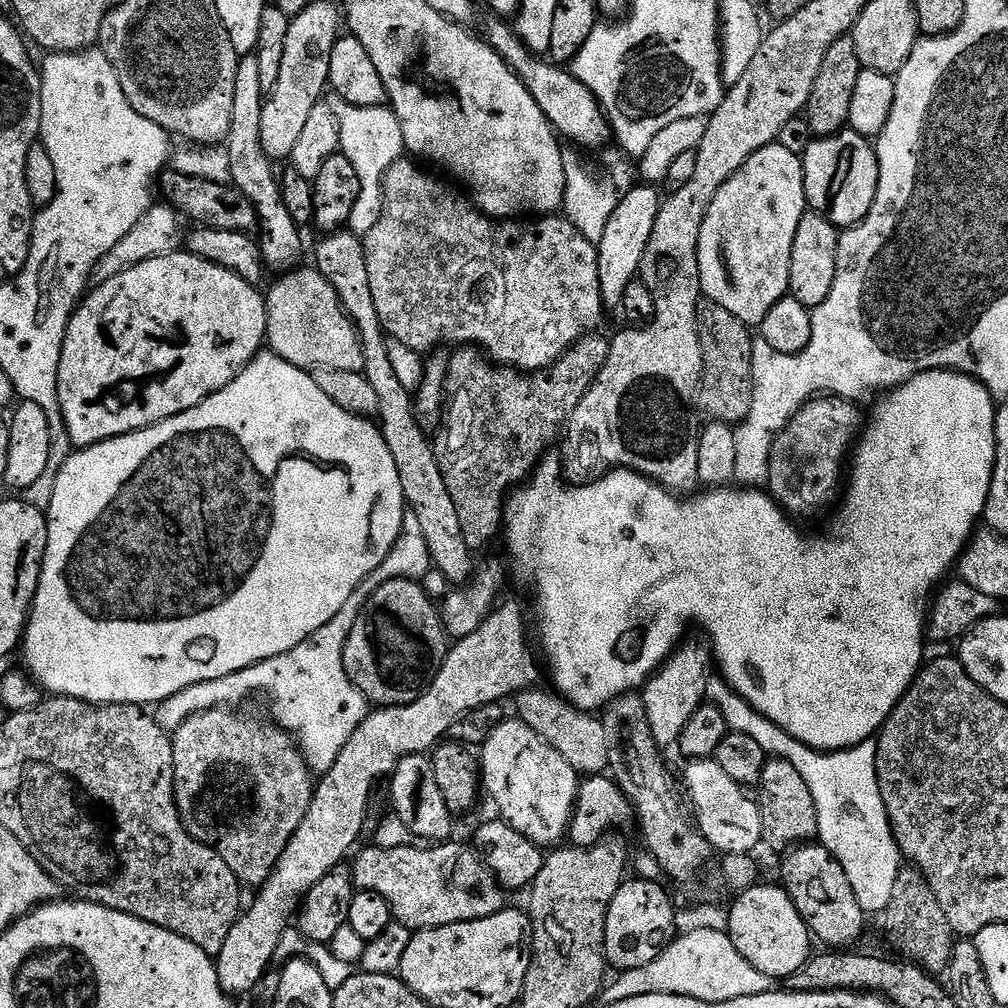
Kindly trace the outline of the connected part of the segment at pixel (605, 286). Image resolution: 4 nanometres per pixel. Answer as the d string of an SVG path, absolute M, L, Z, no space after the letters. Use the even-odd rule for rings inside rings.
M652 186L632 188L621 195L618 206L606 224L606 230L598 242L598 278L600 293L604 299L605 309L619 309L624 302L626 286L640 276L640 263L644 257L646 246L650 242L650 234L654 234L654 222L658 218L658 210L662 203L657 189Z

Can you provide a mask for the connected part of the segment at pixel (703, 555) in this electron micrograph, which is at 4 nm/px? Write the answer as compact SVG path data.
M936 368L932 372L919 372L917 376L911 376L906 383L891 389L885 396L888 396L885 400L877 402L872 421L869 424L867 421L855 445L856 461L853 464L851 461L850 464L846 491L839 505L840 513L837 514L836 525L832 528L832 540L807 540L791 524L793 521L784 509L764 490L720 486L715 490L704 490L701 496L693 495L688 498L693 500L688 500L639 474L629 475L628 490L620 485L612 474L605 475L608 477L601 484L584 482L581 483L584 484L581 488L567 488L560 477L561 461L559 464L552 454L545 455L532 473L530 482L517 487L511 493L506 504L502 536L503 539L508 539L508 552L512 555L512 564L516 567L517 574L532 575L532 584L536 587L536 612L540 615L540 644L552 663L555 691L584 712L595 713L607 708L618 697L643 689L655 676L656 669L685 639L684 627L693 620L708 631L707 639L710 641L719 675L728 681L728 685L736 693L746 698L746 702L750 702L750 706L758 710L758 714L782 726L786 734L798 738L798 742L802 742L807 748L818 748L821 752L839 752L842 748L852 748L864 740L873 739L883 728L888 715L896 709L896 703L912 685L925 659L926 608L925 605L924 608L920 605L920 600L927 601L930 594L935 593L941 581L949 575L947 572L957 567L964 549L968 547L968 541L977 531L976 519L979 521L984 515L992 485L992 471L996 465L998 411L992 393L985 390L980 381L962 372L942 368Z

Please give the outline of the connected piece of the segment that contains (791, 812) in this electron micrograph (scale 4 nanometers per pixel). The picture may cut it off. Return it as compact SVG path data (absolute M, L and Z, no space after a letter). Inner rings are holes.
M769 759L762 770L758 789L765 845L788 850L801 842L812 842L819 837L818 810L814 806L814 794L810 794L806 778L802 778L802 774L798 774L798 770L794 770L794 766L790 766L788 760Z

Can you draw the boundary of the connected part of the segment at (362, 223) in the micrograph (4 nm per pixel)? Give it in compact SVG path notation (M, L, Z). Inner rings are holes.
M341 103L338 108L340 117L340 152L354 162L354 170L358 170L360 179L360 197L350 214L347 227L363 238L370 230L374 230L374 222L378 222L380 211L384 205L382 185L384 175L394 161L405 155L406 149L402 138L402 126L391 107L356 108L353 104Z

